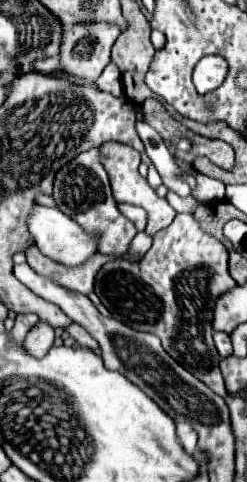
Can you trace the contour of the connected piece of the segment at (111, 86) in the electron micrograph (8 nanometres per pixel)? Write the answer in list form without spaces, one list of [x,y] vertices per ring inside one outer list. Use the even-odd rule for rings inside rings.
[[[109,62],[109,66],[105,66],[103,74],[97,78],[97,86],[103,92],[113,92],[115,96],[123,96],[123,86],[121,86],[121,70],[117,64]]]

